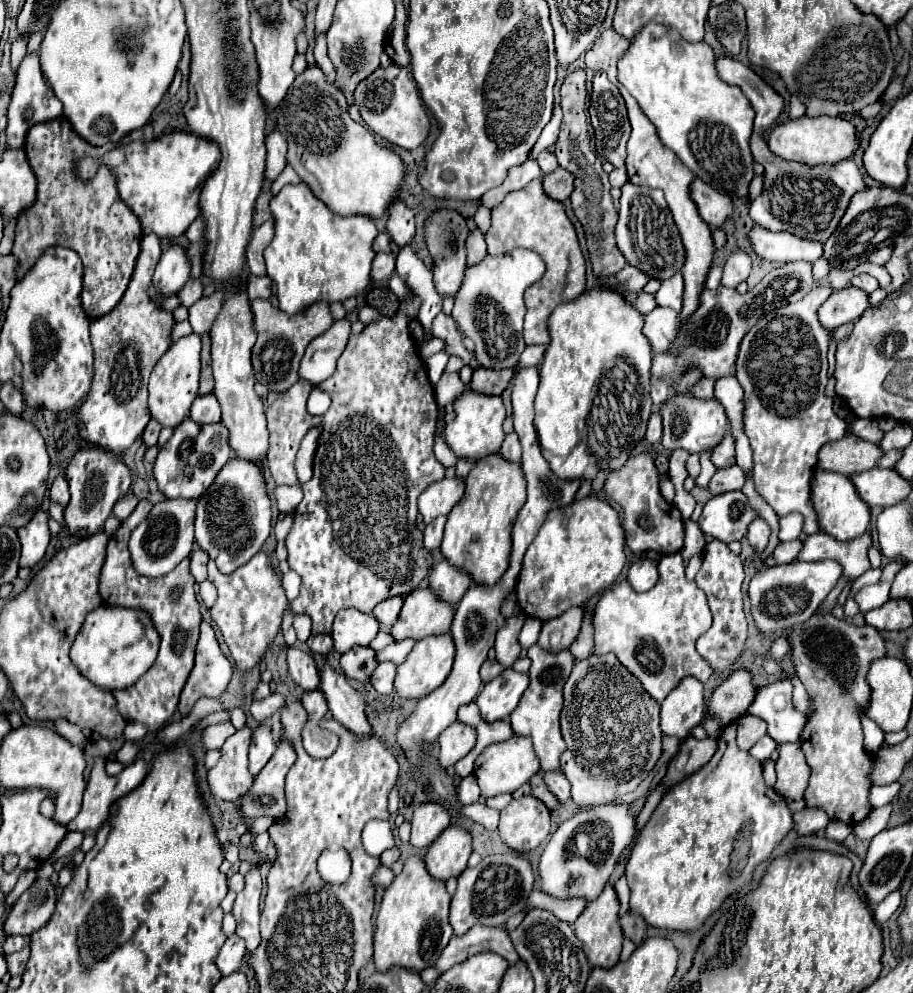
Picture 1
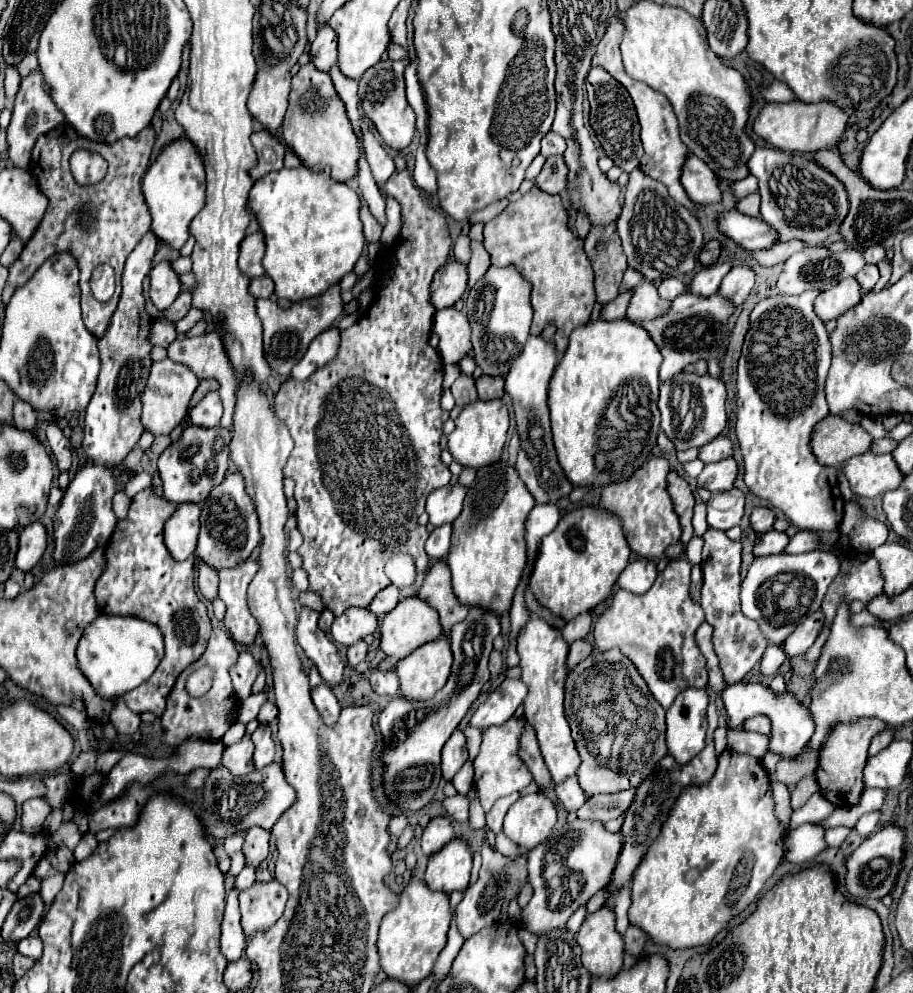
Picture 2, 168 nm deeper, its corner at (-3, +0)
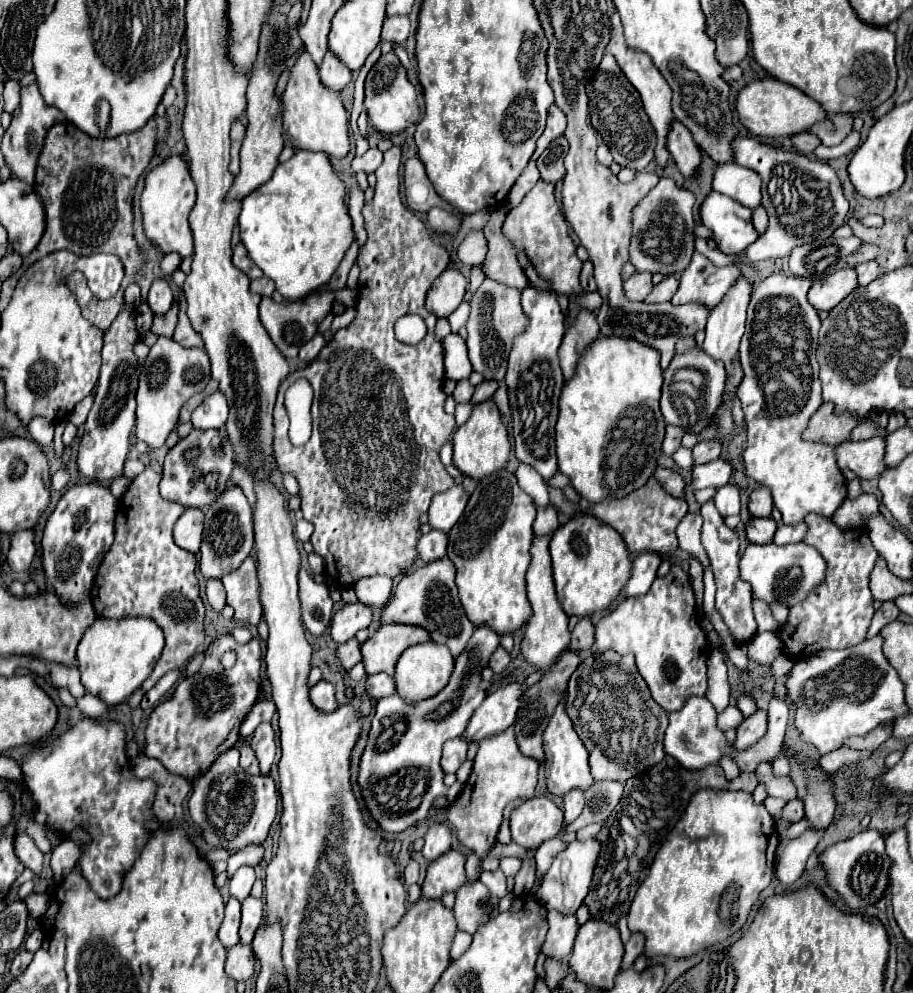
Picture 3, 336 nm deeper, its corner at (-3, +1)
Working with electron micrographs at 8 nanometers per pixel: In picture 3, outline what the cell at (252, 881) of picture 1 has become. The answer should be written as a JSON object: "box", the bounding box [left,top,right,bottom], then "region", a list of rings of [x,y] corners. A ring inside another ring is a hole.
{"box":[240,896,264,944],"region":[[[248,896],[242,902],[242,924],[240,924],[240,942],[250,944],[258,926],[264,920],[264,902]]]}

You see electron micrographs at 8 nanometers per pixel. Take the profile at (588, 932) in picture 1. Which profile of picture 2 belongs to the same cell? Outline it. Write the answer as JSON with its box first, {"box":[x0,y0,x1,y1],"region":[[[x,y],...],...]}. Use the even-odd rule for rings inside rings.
{"box":[576,907,624,977],"region":[[[602,907],[588,915],[576,933],[584,967],[598,977],[614,977],[622,969],[624,939],[614,929],[612,907]]]}

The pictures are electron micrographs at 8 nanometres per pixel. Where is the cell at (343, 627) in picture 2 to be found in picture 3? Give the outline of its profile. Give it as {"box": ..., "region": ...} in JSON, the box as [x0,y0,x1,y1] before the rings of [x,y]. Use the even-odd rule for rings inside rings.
{"box":[330,604,372,642],"region":[[[344,604],[336,610],[330,622],[330,636],[334,642],[346,642],[354,638],[354,634],[362,628],[368,628],[372,622],[372,610],[362,604]]]}

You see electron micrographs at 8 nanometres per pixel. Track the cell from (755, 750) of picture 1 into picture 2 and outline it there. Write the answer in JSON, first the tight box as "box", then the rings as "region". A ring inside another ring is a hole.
{"box":[728,729,768,759],"region":[[[728,729],[728,747],[738,749],[740,753],[748,753],[752,757],[762,759],[768,749],[768,735],[758,735],[758,733],[746,733],[738,729]]]}

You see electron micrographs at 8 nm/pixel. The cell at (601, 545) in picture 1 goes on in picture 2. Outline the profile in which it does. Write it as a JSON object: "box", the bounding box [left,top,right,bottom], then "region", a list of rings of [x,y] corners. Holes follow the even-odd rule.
{"box":[530,505,630,621],"region":[[[586,505],[566,513],[556,529],[540,543],[538,557],[530,575],[532,595],[540,605],[550,609],[564,621],[594,609],[610,593],[618,575],[628,565],[630,547],[626,543],[622,521],[616,513]]]}

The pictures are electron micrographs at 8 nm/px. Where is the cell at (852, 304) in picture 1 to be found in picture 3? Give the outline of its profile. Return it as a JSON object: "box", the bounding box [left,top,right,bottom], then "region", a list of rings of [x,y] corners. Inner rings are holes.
{"box":[808,266,858,310],"region":[[[846,266],[846,268],[838,270],[836,274],[828,276],[826,280],[814,282],[808,292],[808,302],[816,310],[832,310],[832,306],[836,306],[840,300],[844,300],[856,286],[858,286],[856,270]]]}

